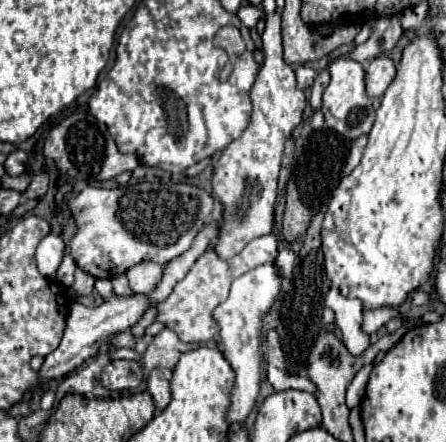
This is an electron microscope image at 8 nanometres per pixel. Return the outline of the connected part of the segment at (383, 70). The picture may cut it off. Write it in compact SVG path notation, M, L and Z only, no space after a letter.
M381 54L365 64L367 70L367 92L371 98L381 98L383 92L389 88L389 84L395 78L395 62Z

